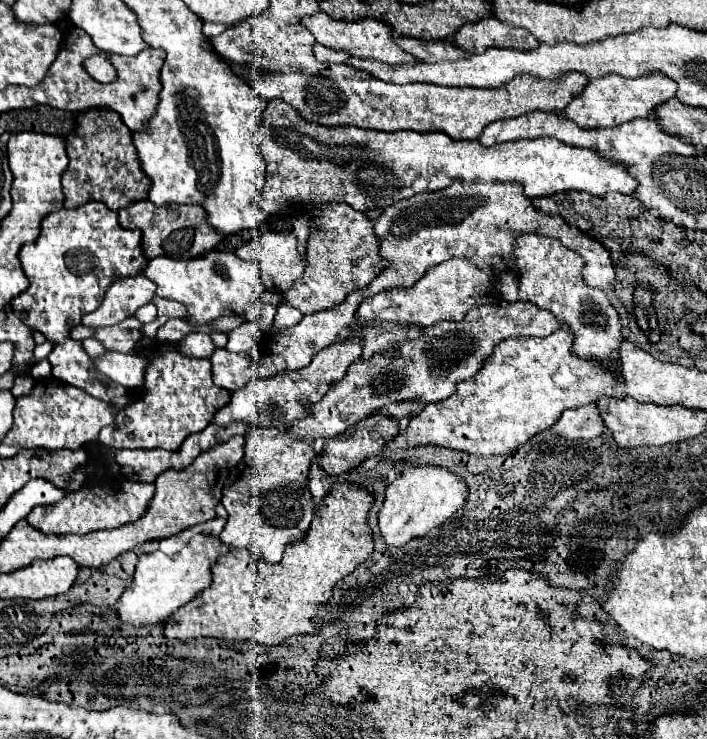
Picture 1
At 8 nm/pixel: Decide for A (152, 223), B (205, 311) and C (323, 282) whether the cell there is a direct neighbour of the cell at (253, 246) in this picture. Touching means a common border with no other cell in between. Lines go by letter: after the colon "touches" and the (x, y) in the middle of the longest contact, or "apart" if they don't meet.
A: apart
B: touches (254, 264)
C: touches (300, 275)

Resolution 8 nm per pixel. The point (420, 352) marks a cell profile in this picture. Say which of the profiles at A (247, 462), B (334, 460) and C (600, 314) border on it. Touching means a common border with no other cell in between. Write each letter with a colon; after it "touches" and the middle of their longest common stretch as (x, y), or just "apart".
A: touches (294, 437)
B: touches (352, 425)
C: touches (543, 308)

